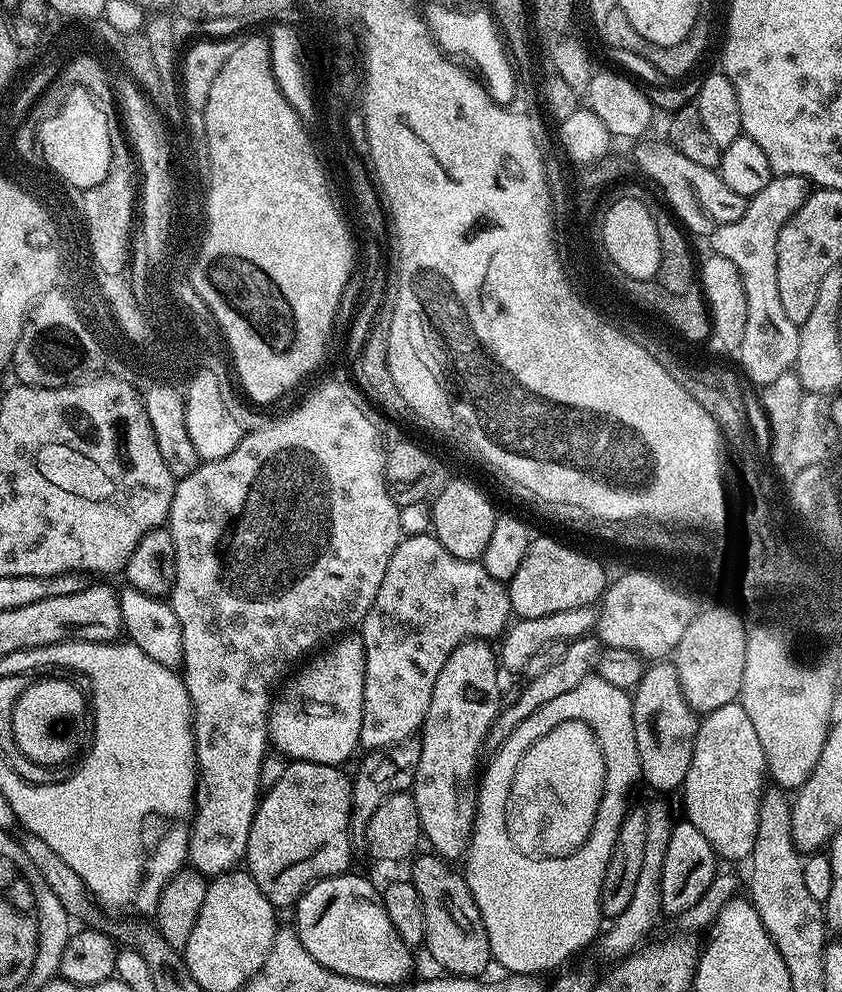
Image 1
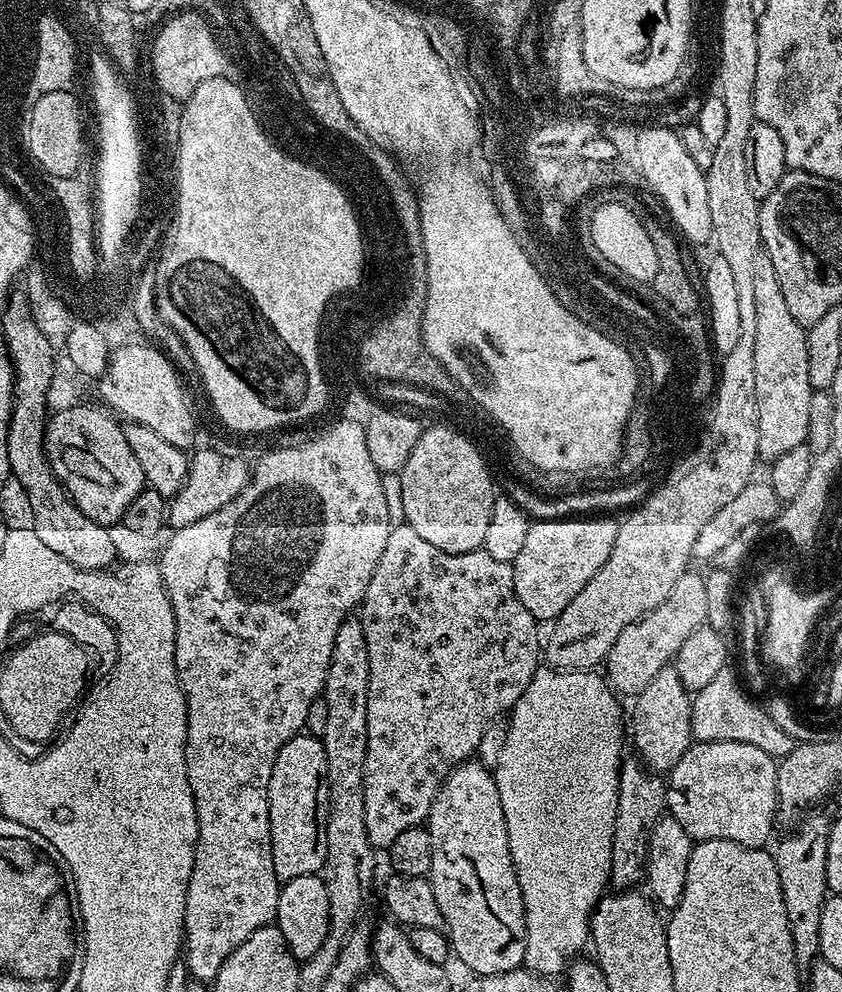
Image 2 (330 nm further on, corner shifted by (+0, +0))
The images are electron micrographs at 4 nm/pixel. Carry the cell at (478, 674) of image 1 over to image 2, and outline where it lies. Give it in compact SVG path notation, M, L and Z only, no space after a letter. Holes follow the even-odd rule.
M476 758L466 760L464 763L456 765L444 780L444 785L440 788L439 794L434 798L432 809L426 821L426 827L430 834L430 846L432 847L432 870L430 879L432 889L434 890L434 899L438 901L438 910L442 910L444 928L447 929L446 935L455 959L457 956L457 958L469 968L469 973L478 976L506 974L507 972L513 972L515 968L521 967L521 965L524 964L524 951L526 950L526 942L524 939L528 937L528 931L526 930L526 922L524 921L522 894L518 886L514 862L510 858L510 842L506 834L506 818L502 814L502 798L498 794L495 775L493 775L489 769L485 768L484 765L480 763L479 759Z

